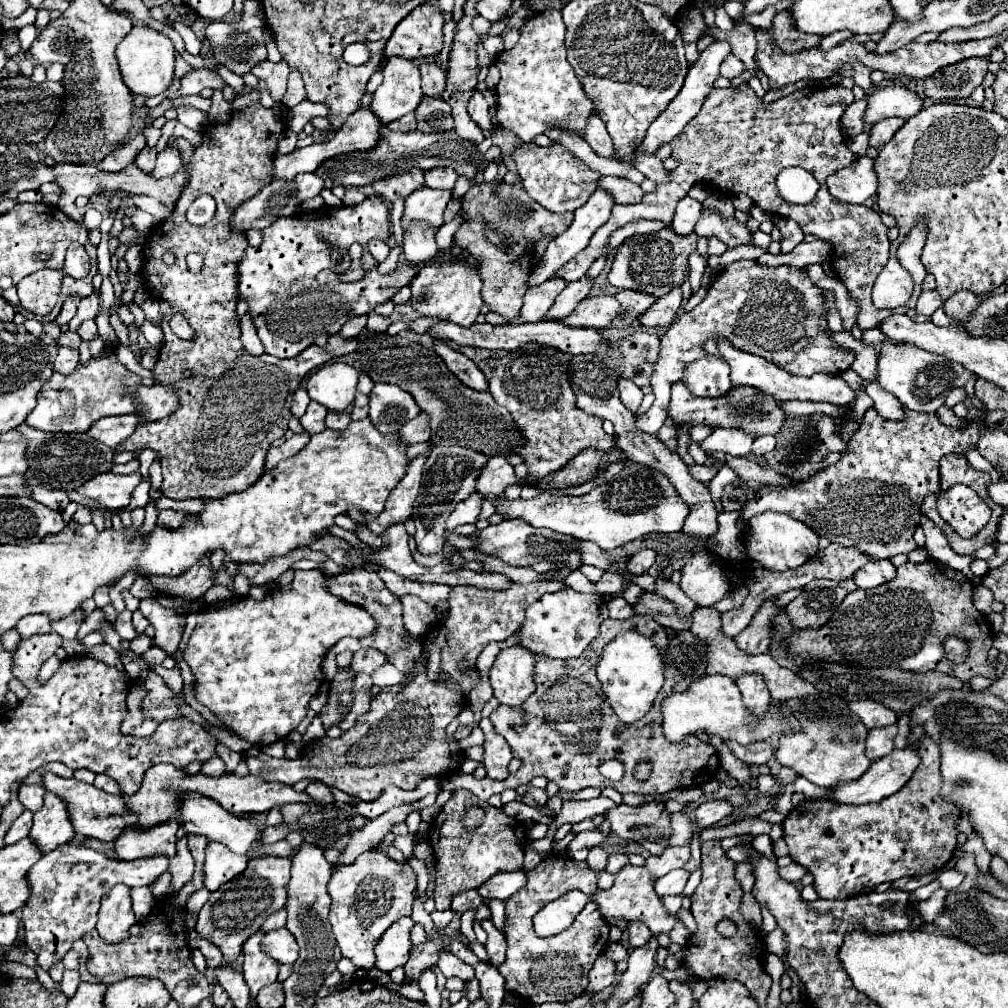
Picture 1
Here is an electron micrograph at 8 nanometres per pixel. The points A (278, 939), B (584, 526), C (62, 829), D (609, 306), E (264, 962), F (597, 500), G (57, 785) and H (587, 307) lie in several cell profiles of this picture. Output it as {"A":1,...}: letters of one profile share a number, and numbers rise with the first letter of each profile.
{"A":1,"B":2,"C":3,"D":4,"E":5,"F":2,"G":6,"H":4}

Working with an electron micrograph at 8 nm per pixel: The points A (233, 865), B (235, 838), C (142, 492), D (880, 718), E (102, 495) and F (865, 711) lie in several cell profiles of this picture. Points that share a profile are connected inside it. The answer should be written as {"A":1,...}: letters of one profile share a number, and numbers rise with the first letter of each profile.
{"A":1,"B":2,"C":3,"D":4,"E":5,"F":4}

